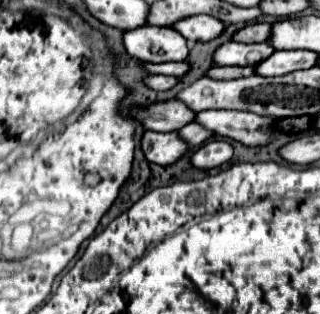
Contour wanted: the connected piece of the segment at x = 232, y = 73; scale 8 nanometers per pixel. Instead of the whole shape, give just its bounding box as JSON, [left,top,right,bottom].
[206,67,254,79]

